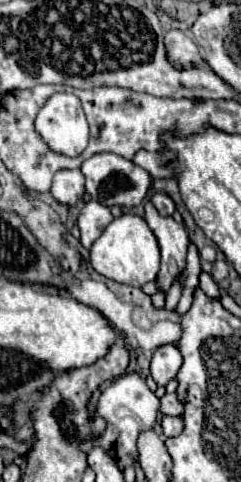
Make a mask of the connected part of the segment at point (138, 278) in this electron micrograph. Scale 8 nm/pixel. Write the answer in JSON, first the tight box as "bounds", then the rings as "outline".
{"bounds":[90,214,160,288],"outline":[[[122,214],[114,218],[102,236],[92,244],[90,248],[90,264],[92,268],[120,284],[142,288],[146,282],[154,280],[160,270],[160,248],[156,242],[156,236],[148,228],[146,220],[136,214]]]}

